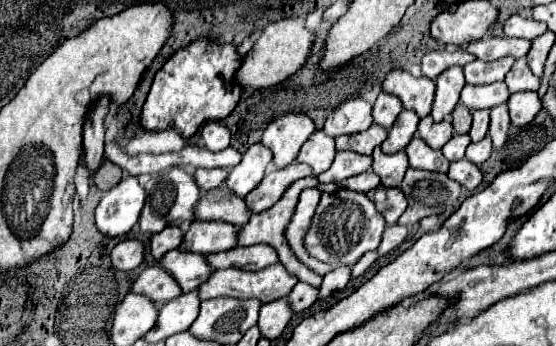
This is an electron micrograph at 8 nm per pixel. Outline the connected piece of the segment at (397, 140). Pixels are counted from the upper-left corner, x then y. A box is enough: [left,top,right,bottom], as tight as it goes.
[380,110,420,154]

